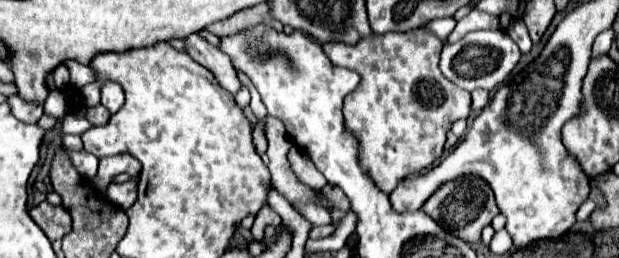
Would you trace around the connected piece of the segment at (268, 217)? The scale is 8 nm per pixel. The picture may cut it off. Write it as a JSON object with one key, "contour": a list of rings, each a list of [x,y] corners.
{"contour":[[[263,206],[259,212],[257,212],[257,218],[253,222],[253,228],[251,228],[251,236],[253,236],[253,242],[261,242],[263,240],[263,232],[268,225],[279,227],[281,224],[281,218],[277,212],[273,212],[269,206]]]}

